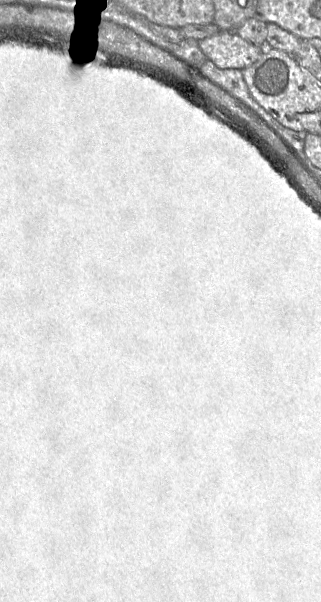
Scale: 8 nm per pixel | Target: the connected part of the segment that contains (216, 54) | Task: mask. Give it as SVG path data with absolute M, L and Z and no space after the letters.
M220 31L198 40L198 45L207 59L221 69L243 70L256 62L264 52L264 48L229 31Z

